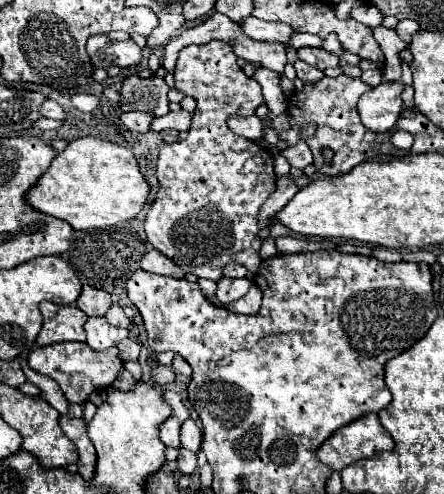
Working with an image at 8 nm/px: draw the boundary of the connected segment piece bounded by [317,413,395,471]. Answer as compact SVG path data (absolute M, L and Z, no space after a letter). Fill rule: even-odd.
M369 413L335 431L331 439L319 447L317 457L333 471L341 471L359 459L371 457L379 451L391 451L393 447L395 443L379 423L379 417Z

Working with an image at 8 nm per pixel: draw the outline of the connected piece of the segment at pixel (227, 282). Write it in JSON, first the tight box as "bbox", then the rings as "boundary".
{"bbox":[215,277,253,305],"boundary":[[[221,277],[217,281],[217,293],[215,295],[217,295],[217,299],[223,305],[227,305],[227,303],[231,303],[235,299],[241,299],[249,291],[251,285],[253,283],[249,279],[229,279],[229,277]]]}

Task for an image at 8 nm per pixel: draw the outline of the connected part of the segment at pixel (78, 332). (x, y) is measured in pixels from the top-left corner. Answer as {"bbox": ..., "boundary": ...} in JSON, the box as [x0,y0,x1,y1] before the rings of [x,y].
{"bbox":[37,301,87,347],"boundary":[[[49,301],[41,303],[43,327],[37,335],[41,347],[63,343],[63,341],[85,341],[85,321],[87,315],[75,305],[53,305]]]}

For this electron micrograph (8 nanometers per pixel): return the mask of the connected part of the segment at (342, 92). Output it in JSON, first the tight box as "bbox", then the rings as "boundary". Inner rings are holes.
{"bbox":[279,75,407,177],"boundary":[[[339,75],[335,79],[331,77],[323,77],[317,83],[305,83],[305,87],[301,91],[295,91],[289,101],[287,101],[287,113],[289,113],[289,131],[281,131],[279,139],[285,141],[287,145],[295,145],[299,141],[299,129],[301,123],[305,121],[315,121],[319,123],[317,133],[307,141],[311,153],[313,153],[313,165],[319,173],[329,175],[329,177],[337,177],[343,173],[349,173],[355,165],[373,159],[375,155],[405,155],[407,151],[401,151],[397,147],[393,147],[391,143],[391,133],[371,133],[369,129],[365,129],[365,125],[359,119],[357,112],[358,97],[363,95],[363,91],[369,91],[371,87],[367,83],[361,81],[361,77],[347,77],[347,75]],[[323,147],[331,147],[335,151],[333,163],[327,165],[321,157]]]}

